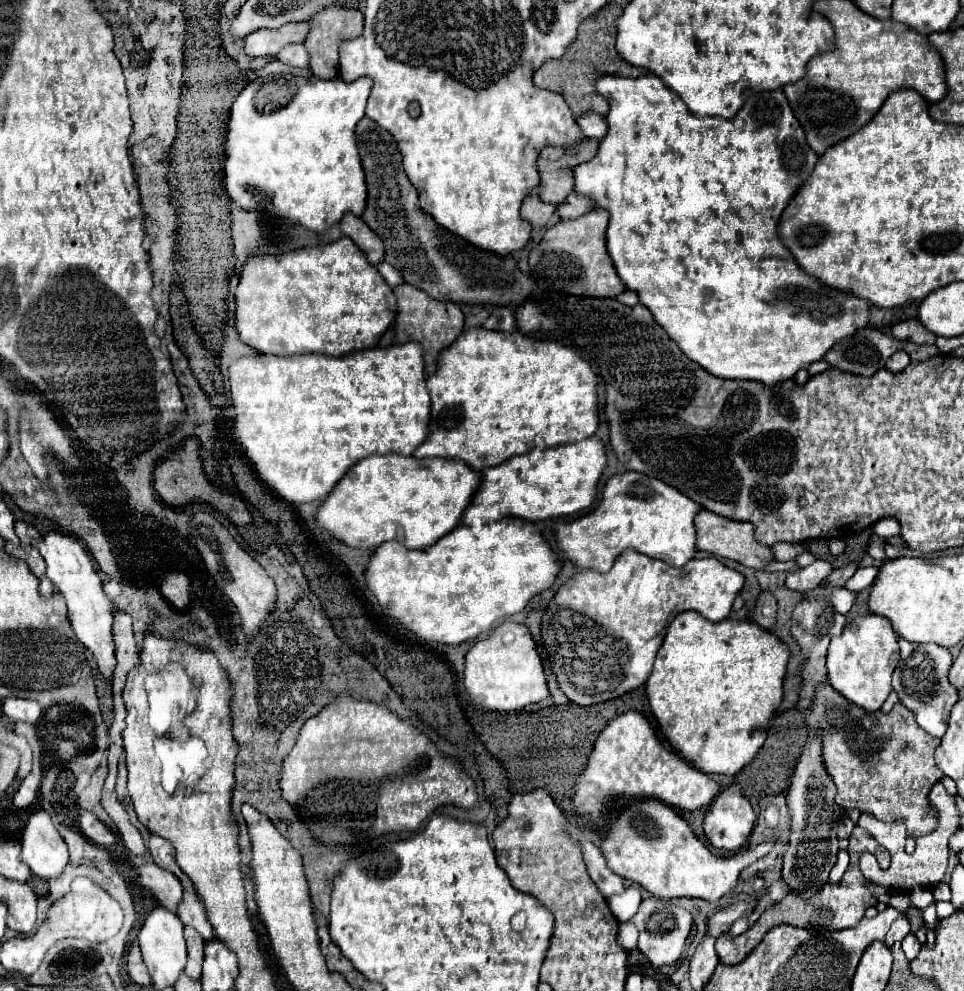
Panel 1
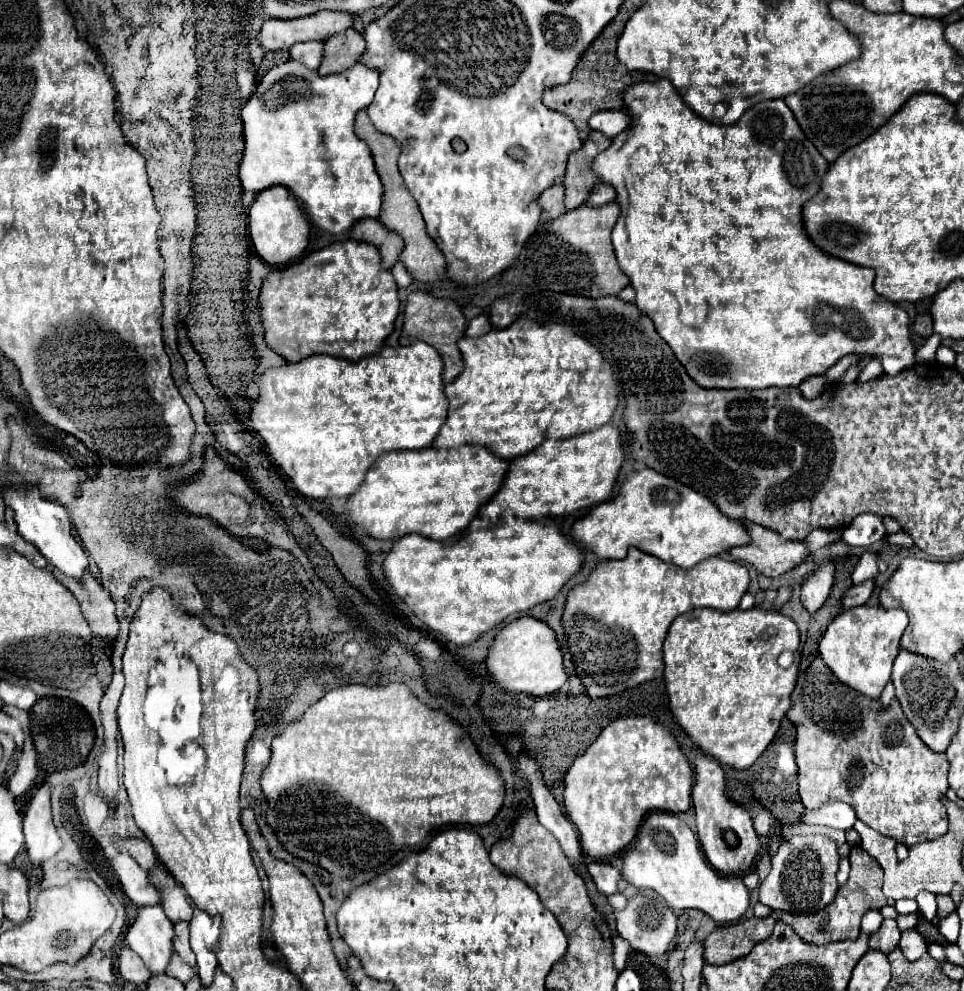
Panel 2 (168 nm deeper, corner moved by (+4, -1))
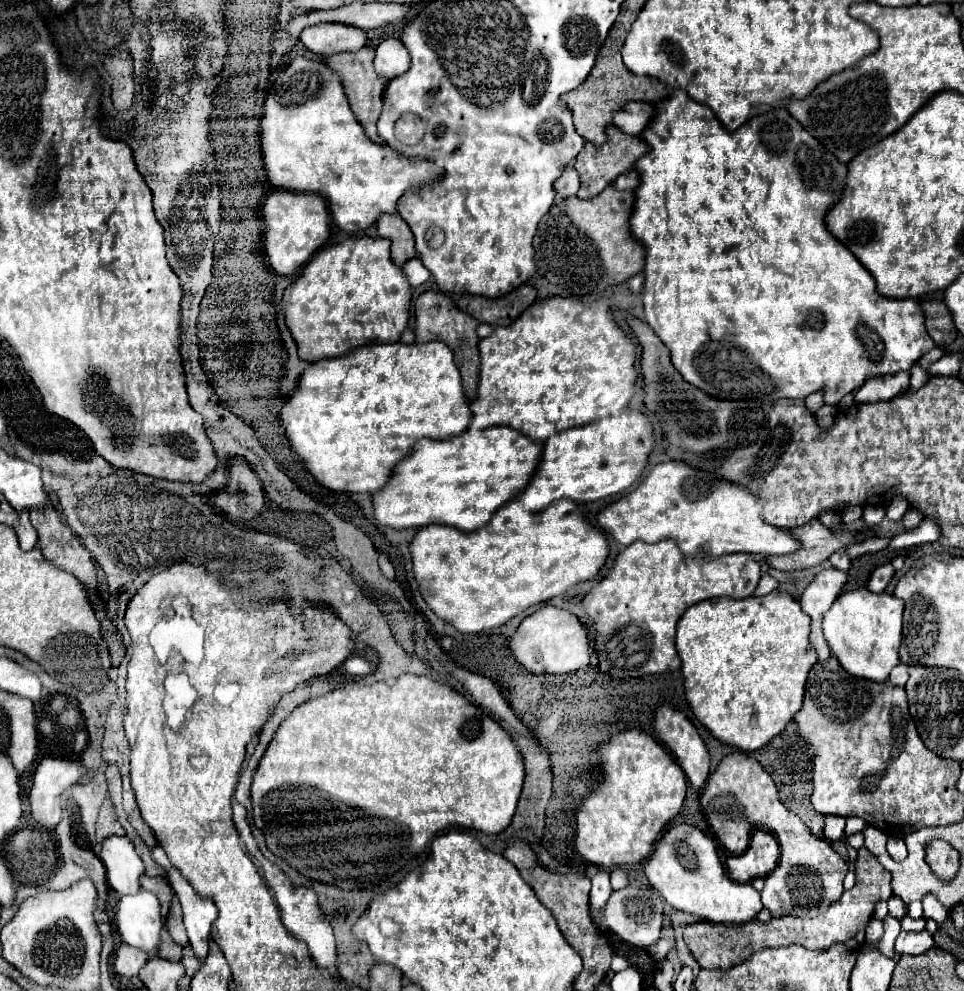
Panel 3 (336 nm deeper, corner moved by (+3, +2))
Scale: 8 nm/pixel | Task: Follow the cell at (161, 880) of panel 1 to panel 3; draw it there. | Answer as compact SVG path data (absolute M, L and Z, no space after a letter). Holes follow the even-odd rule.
M108 836L100 848L100 860L106 866L106 880L118 894L134 894L140 890L144 864L128 836Z

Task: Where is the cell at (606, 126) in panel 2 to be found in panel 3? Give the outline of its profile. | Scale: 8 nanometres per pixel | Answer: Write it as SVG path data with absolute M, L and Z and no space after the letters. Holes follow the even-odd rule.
M628 102L622 110L614 114L614 124L626 134L638 136L652 122L652 118L654 118L654 104Z

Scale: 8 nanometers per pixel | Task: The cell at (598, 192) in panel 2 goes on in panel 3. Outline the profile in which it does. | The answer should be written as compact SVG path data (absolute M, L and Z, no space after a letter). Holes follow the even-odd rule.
M632 168L626 174L618 176L618 180L614 182L614 188L618 188L618 190L636 190L638 184L640 184L640 174L638 174L636 168Z

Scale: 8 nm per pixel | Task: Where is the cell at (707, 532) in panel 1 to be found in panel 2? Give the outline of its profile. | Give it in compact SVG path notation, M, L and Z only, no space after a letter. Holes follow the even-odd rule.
M739 519L739 523L749 533L749 543L729 549L727 555L735 561L751 563L765 577L779 577L807 557L801 541L785 541L775 531L749 523L747 519Z

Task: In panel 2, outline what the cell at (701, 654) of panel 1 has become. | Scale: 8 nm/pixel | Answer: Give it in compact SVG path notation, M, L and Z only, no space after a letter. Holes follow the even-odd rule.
M691 609L689 613L679 615L671 623L667 639L663 643L663 663L665 663L663 673L669 673L669 691L667 691L669 709L671 709L673 717L675 717L675 721L677 721L677 725L711 759L719 761L721 765L733 767L733 769L749 769L755 763L755 759L765 751L765 747L773 741L781 719L785 717L787 709L791 707L789 695L791 695L791 691L795 687L795 677L797 677L797 669L799 669L799 653L797 651L799 651L799 629L789 617L781 615L779 611L771 611L771 609L769 611L763 611L763 609L739 611L739 609L733 609L733 611L721 613L721 611L715 611L715 609Z

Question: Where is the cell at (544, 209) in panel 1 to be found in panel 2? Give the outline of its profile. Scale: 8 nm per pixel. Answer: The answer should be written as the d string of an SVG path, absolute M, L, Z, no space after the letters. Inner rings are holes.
M555 183L549 189L545 189L539 195L537 203L539 203L541 211L543 211L543 217L555 219L555 217L563 215L565 213L565 207L563 207L563 183Z

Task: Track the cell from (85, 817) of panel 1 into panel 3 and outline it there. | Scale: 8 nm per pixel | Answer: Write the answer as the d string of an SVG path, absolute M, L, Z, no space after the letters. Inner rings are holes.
M160 846L152 848L152 856L154 860L168 872L168 880L170 886L176 890L180 904L182 904L182 914L184 914L184 926L188 932L188 940L192 950L196 952L196 956L200 960L206 958L208 954L208 934L210 934L210 926L216 920L218 912L216 906L210 898L200 896L190 882L180 874L178 868L174 868L166 856L166 852Z

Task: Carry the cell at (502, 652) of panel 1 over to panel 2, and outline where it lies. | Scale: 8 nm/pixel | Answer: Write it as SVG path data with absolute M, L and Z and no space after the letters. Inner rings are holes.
M519 617L507 623L495 635L493 645L487 651L485 669L499 689L507 693L527 693L533 697L551 695L559 691L567 681L555 633L545 623L533 617Z

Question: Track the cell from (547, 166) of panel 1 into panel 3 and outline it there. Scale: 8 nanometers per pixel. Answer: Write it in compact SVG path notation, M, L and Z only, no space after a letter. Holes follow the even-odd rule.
M614 124L608 126L606 134L608 134L608 142L606 142L604 146L596 148L594 144L586 142L584 148L582 148L582 152L576 156L574 168L580 172L580 180L582 180L582 186L580 186L580 190L578 190L578 198L592 198L592 196L600 194L600 192L602 192L606 186L610 186L622 172L630 170L630 168L636 164L636 160L638 160L640 156L644 156L644 154L650 150L650 146L648 146L640 136L624 134L624 132L620 132L620 128L614 126Z

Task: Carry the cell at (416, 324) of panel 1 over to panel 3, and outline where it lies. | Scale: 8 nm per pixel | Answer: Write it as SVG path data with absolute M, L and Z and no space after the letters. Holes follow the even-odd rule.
M424 292L418 300L416 300L416 342L432 342L432 340L442 340L444 344L450 346L450 350L454 352L454 360L460 368L462 374L462 382L466 388L466 394L470 394L472 398L472 390L478 388L478 368L480 368L480 354L478 354L478 320L474 320L470 314L462 312L456 308L456 304L438 292Z

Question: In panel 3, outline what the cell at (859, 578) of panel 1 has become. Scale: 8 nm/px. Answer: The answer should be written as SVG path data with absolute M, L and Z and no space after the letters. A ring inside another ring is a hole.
M922 520L916 528L912 530L906 530L898 536L892 538L890 542L890 550L896 550L896 548L906 548L906 546L914 546L914 544L924 544L924 542L936 542L938 536L940 536L940 528L938 524L934 524L934 520Z

